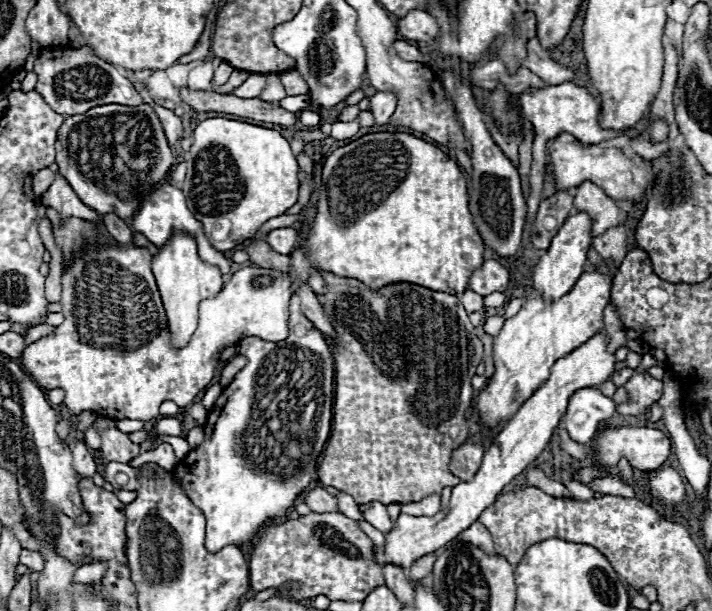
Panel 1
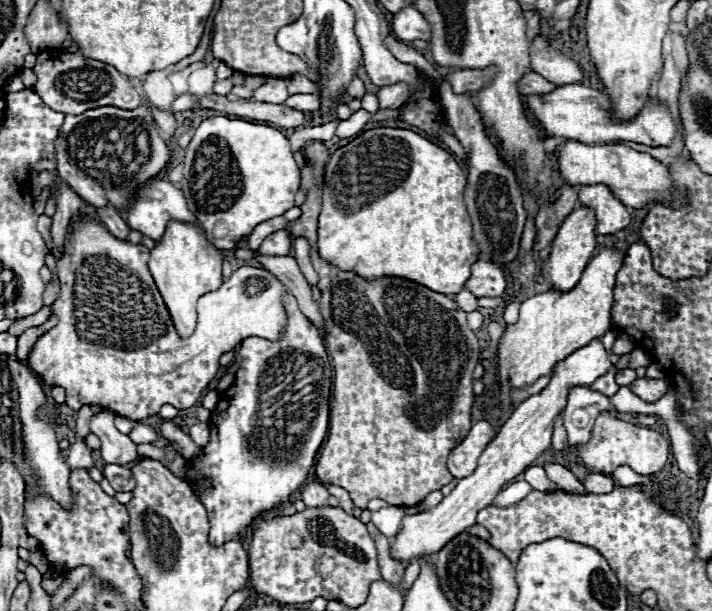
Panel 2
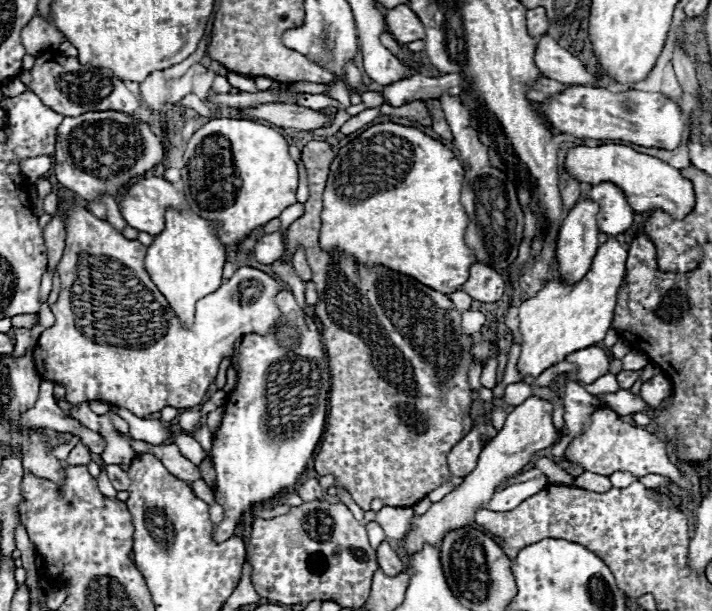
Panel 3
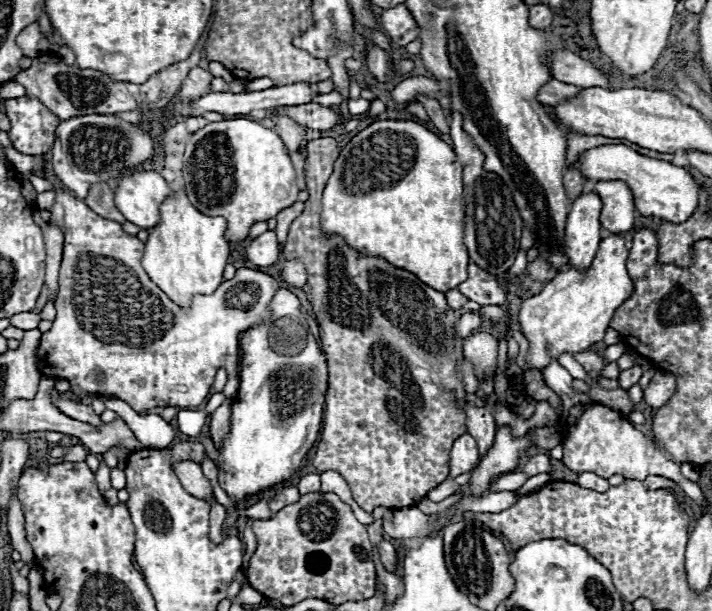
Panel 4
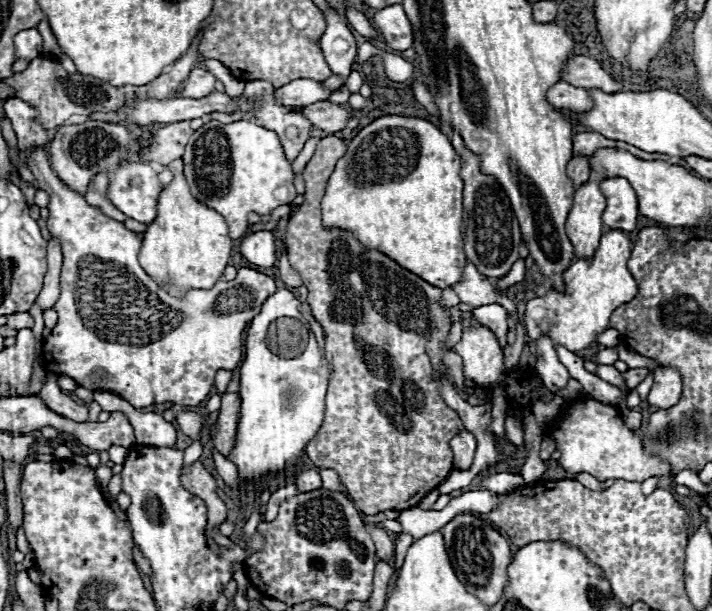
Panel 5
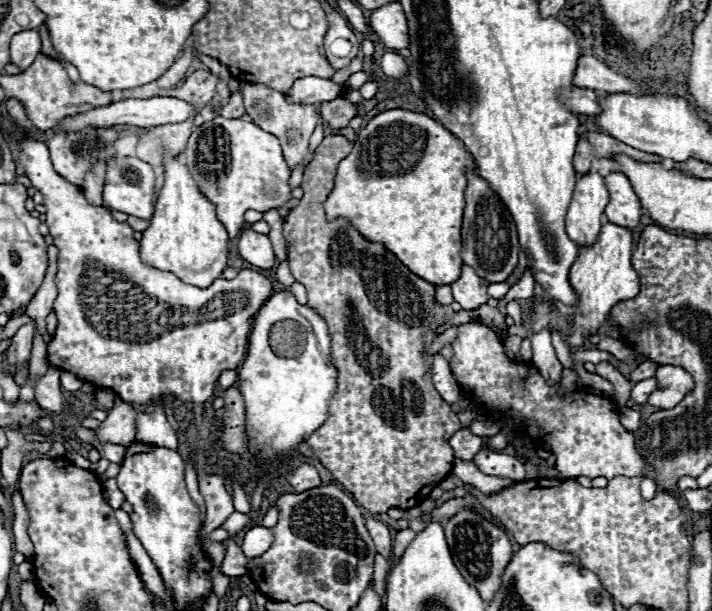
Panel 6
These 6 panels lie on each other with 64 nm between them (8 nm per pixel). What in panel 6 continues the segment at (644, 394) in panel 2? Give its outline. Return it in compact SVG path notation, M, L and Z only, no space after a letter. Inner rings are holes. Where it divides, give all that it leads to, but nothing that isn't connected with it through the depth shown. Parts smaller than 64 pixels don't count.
M660 366L656 372L658 390L650 394L648 404L660 410L676 406L688 392L692 392L694 378L680 366Z

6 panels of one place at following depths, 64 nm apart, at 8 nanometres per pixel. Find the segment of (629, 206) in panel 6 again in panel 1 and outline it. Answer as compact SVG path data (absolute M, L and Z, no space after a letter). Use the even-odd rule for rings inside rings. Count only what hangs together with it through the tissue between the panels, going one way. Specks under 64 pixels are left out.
M582 182L574 196L574 208L578 212L588 212L594 220L592 236L604 234L608 228L620 226L626 222L626 212L622 212L616 202L596 184Z

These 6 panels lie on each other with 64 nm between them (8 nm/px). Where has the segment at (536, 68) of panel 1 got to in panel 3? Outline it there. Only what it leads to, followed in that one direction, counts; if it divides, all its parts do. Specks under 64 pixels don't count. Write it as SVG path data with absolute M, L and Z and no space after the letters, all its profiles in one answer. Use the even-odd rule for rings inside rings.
M544 34L538 42L534 62L546 78L558 80L562 84L574 86L580 82L580 86L594 86L598 82L598 78L576 56L558 46L558 42L548 34Z

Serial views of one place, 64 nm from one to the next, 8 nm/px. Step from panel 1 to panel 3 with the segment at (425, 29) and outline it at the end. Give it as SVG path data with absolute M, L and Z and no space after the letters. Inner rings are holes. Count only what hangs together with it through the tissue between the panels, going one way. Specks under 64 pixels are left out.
M400 4L392 10L388 10L384 20L386 20L386 30L394 36L394 40L398 44L410 44L414 40L424 38L422 22L406 4Z

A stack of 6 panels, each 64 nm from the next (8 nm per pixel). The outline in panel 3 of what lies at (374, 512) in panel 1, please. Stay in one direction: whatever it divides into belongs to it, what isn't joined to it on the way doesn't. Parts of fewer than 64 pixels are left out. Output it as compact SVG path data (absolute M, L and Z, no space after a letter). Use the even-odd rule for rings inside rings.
M384 506L378 514L376 514L376 522L384 528L388 538L394 540L402 540L404 534L408 534L408 530L412 528L412 518L416 516L414 508L392 508L392 506Z

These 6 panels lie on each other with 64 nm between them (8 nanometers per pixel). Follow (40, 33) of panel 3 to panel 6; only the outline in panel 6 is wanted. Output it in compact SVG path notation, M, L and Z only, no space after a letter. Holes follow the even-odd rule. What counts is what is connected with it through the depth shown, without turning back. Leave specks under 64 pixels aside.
M24 30L10 42L10 58L20 70L28 70L34 58L40 54L40 36L36 30Z

